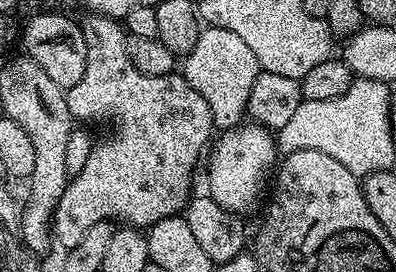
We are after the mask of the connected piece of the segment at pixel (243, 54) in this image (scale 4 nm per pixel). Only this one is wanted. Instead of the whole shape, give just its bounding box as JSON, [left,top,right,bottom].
[182,27,259,131]

